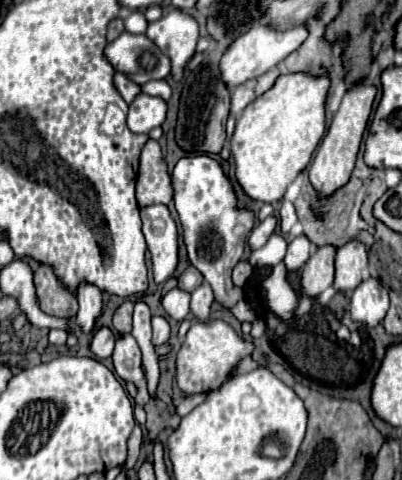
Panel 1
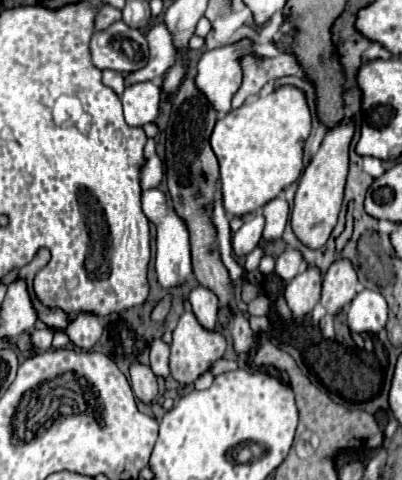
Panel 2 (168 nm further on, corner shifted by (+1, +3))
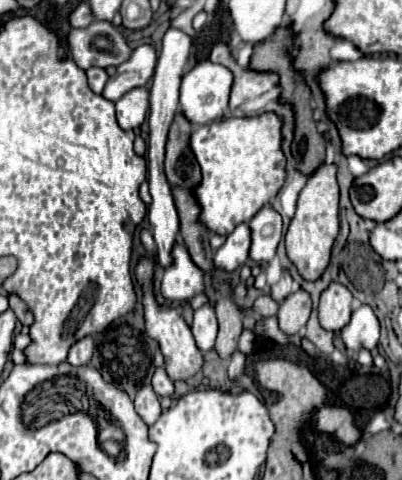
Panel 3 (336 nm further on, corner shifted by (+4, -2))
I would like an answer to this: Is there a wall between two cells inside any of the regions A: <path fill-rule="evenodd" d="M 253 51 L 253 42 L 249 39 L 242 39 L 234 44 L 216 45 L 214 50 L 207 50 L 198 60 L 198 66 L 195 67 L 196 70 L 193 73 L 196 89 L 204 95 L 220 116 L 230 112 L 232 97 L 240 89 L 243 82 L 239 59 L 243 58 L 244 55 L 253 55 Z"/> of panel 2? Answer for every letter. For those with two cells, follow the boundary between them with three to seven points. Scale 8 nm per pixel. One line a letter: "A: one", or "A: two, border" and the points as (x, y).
A: one

